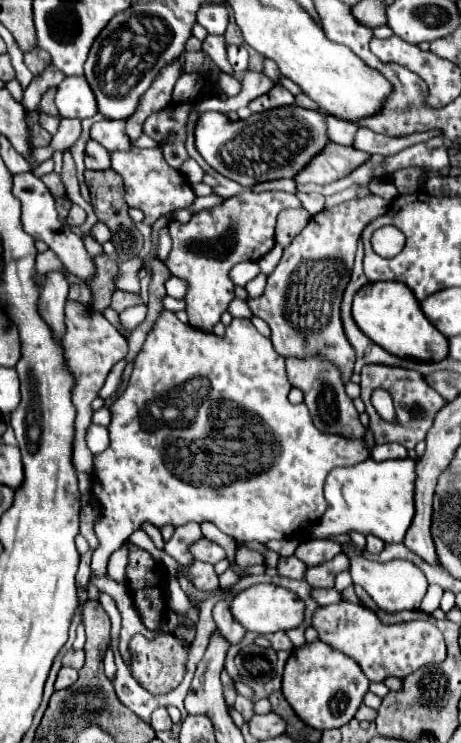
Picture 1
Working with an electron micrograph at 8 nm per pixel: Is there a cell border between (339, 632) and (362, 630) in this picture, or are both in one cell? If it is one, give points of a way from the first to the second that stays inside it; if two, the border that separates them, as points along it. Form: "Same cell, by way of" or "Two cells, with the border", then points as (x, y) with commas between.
Same cell, by way of (350, 631)

